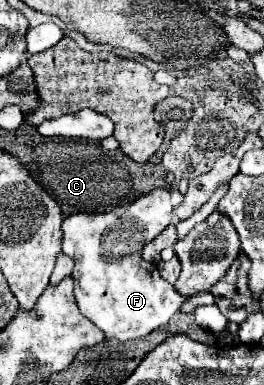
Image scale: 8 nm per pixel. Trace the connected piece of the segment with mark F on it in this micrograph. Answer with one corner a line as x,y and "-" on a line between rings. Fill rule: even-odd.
156,187
154,191
142,195
140,199
118,205
106,213
76,213
64,219
62,249
76,263
72,275
76,281
74,295
76,295
78,307
84,317
88,317
98,329
104,331
106,339
116,337
118,341
132,341
132,339
146,337
154,329
164,327
170,321
170,317
176,311
180,311
186,297
176,295
176,289
168,281
158,277
158,269
140,257
140,251
146,245
146,241
152,241
169,225
177,226
179,223
180,220
175,215
174,207
170,202
170,187

